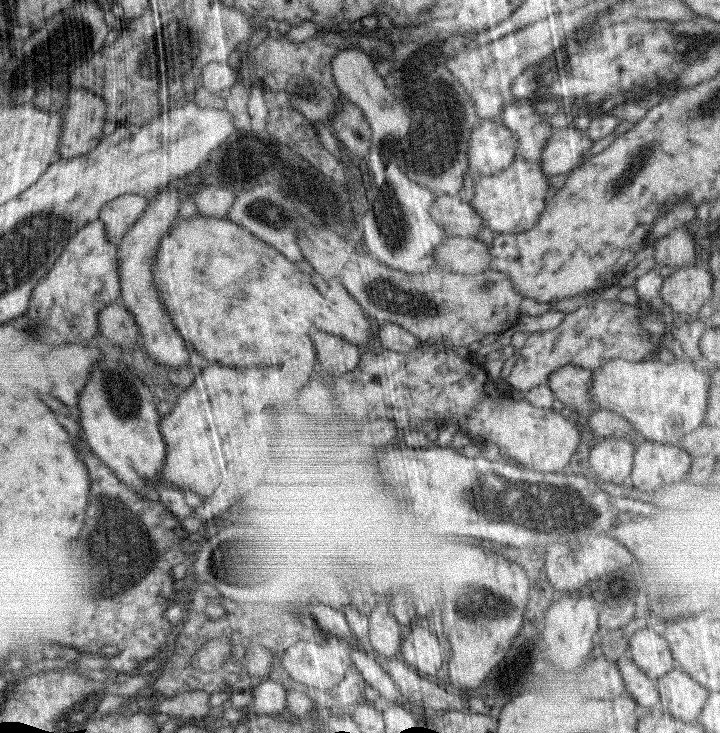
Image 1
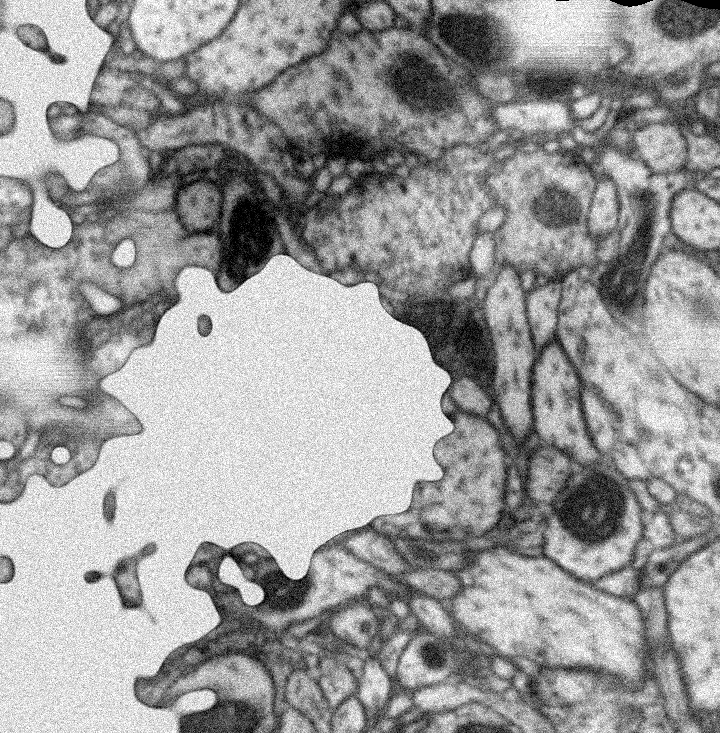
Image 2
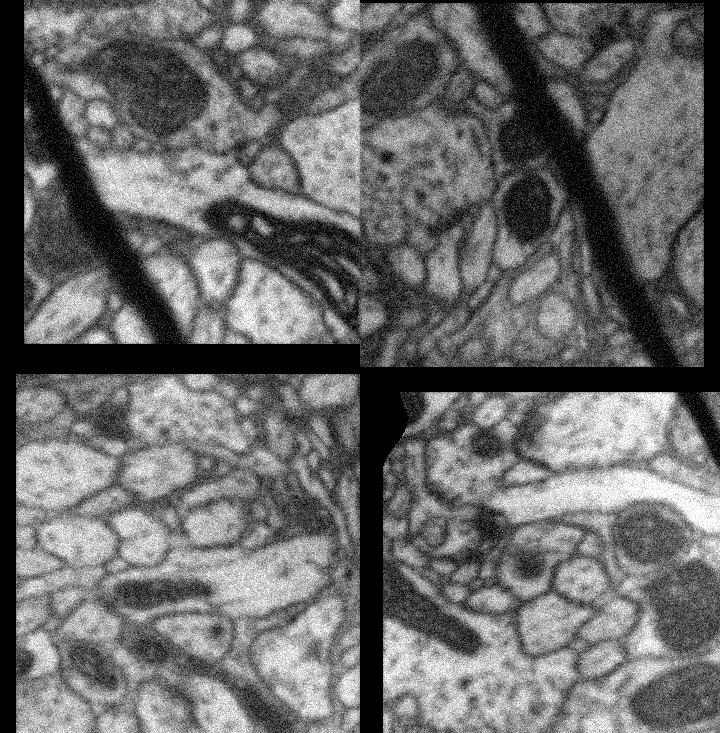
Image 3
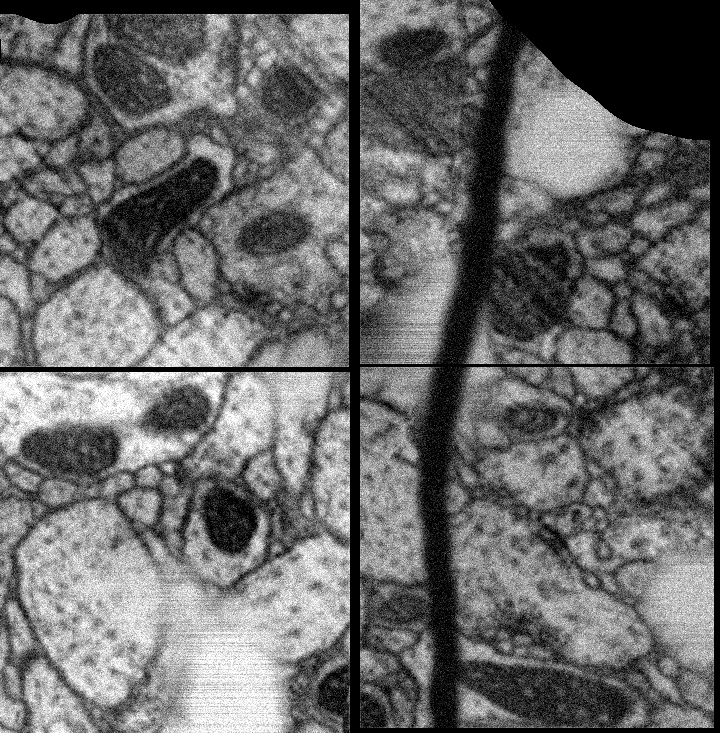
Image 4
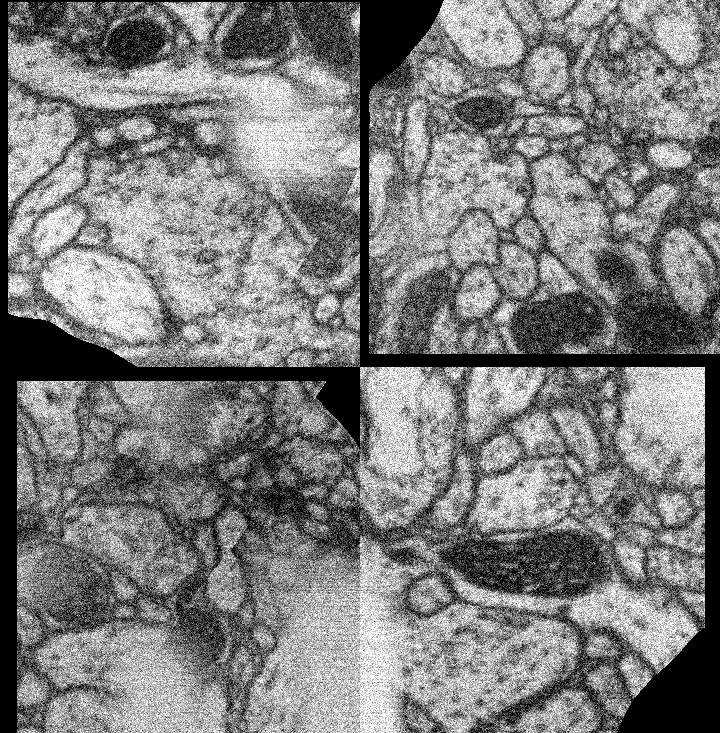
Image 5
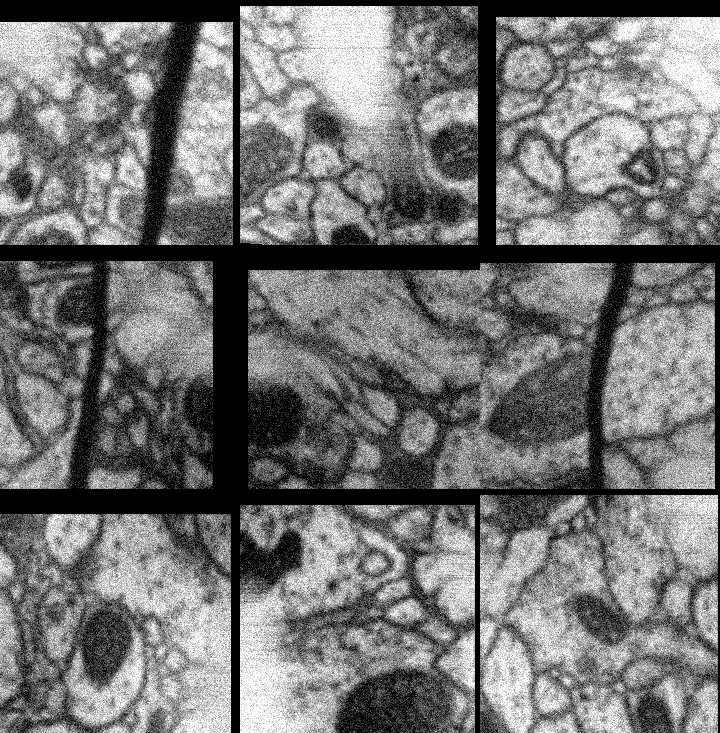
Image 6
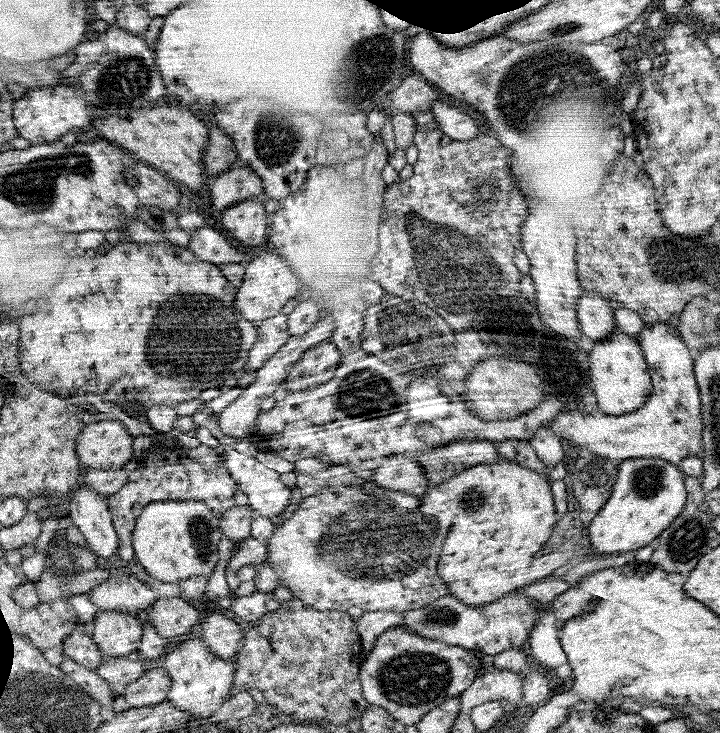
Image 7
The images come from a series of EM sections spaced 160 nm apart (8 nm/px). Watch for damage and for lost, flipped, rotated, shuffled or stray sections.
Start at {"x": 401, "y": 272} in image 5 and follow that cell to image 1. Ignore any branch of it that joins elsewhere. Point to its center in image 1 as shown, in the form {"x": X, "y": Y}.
{"x": 532, "y": 136}

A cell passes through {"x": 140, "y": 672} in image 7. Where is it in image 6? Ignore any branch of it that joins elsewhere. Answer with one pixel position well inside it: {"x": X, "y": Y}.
{"x": 278, "y": 38}

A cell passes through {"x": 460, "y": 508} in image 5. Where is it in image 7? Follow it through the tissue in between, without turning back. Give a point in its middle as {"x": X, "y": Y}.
{"x": 597, "y": 311}

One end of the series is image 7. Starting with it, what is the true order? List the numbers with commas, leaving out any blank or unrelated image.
7, 6, 2, 4, 1, 3, 5

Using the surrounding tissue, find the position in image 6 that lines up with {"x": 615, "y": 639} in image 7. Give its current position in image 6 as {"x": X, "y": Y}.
{"x": 322, "y": 300}

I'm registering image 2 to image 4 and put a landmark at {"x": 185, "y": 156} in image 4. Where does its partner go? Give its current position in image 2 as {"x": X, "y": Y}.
{"x": 621, "y": 138}

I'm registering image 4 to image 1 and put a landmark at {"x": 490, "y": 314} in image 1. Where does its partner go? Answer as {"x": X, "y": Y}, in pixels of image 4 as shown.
{"x": 577, "y": 486}

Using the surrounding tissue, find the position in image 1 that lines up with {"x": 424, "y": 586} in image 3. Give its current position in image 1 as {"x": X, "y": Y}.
{"x": 657, "y": 113}

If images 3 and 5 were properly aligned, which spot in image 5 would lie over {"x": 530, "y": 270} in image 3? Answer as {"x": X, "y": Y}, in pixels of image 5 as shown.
{"x": 249, "y": 543}

